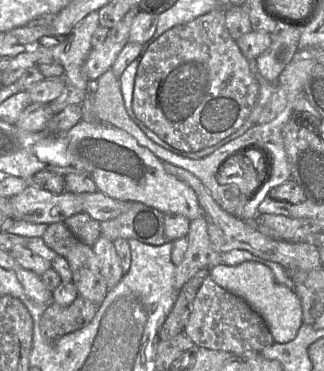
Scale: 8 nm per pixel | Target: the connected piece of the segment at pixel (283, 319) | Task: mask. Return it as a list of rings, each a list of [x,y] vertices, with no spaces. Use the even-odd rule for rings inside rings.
[[[244,261],[232,266],[219,263],[209,271],[215,283],[244,299],[264,319],[276,343],[287,343],[295,338],[303,323],[301,302],[295,291],[276,280],[267,265],[257,261]]]

